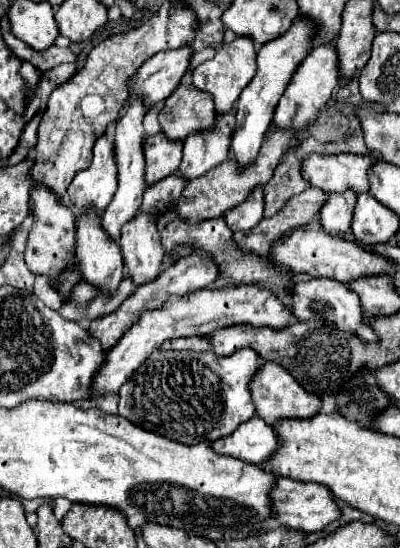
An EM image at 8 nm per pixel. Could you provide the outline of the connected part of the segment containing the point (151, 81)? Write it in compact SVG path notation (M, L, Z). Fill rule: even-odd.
M183 46L177 50L165 50L149 58L131 80L131 100L143 98L149 108L163 102L185 76L191 62L193 48Z

